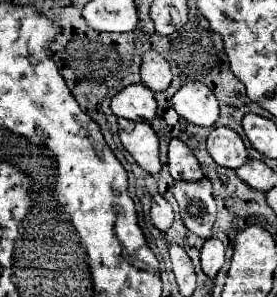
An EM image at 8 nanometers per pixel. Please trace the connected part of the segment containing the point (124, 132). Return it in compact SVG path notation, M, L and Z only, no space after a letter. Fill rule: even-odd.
M119 119L119 139L123 147L133 155L133 159L147 171L159 173L159 139L149 123Z

